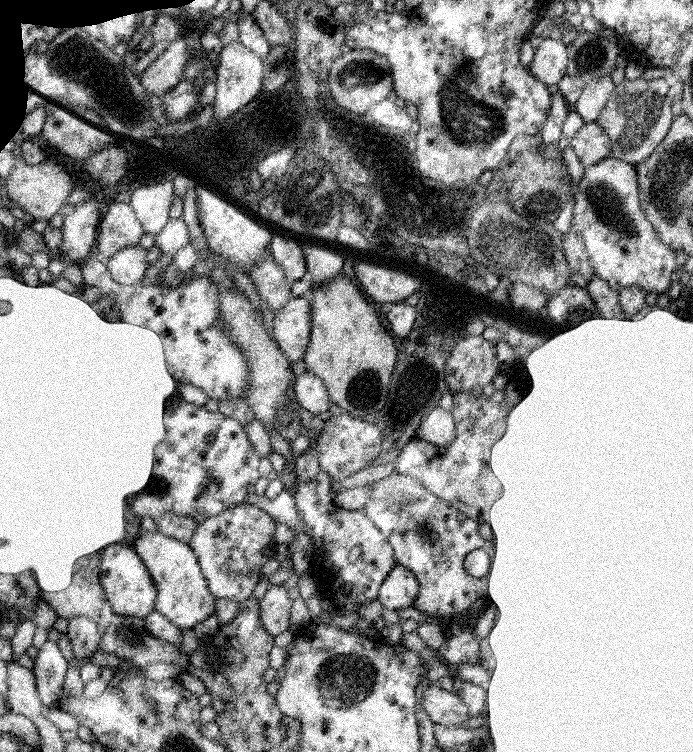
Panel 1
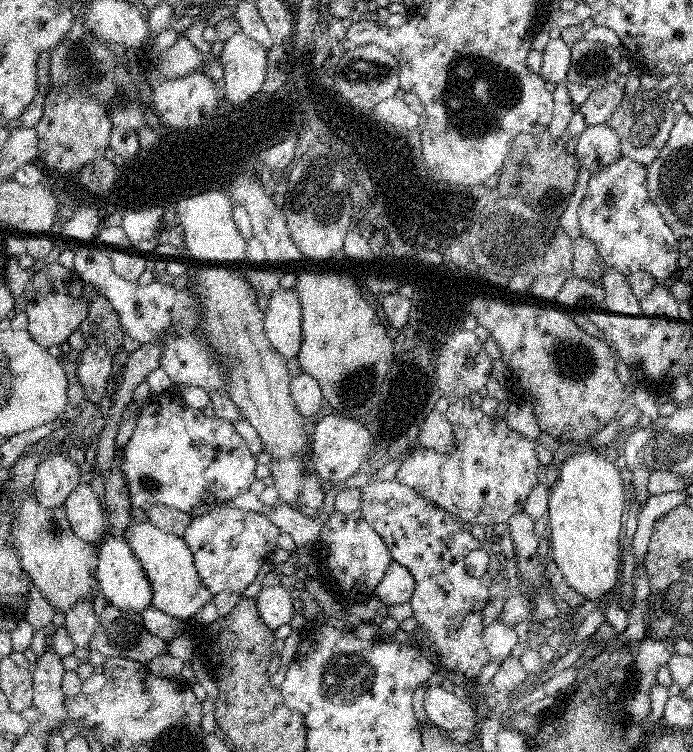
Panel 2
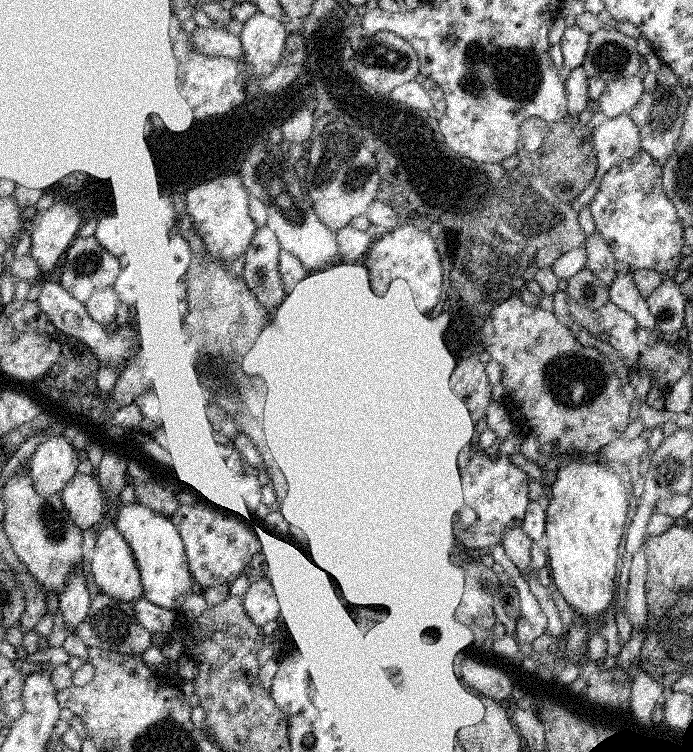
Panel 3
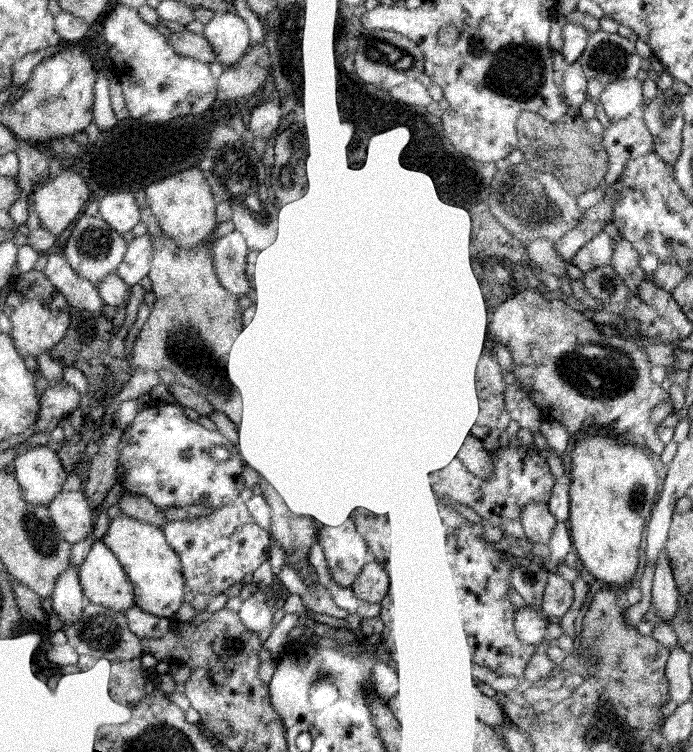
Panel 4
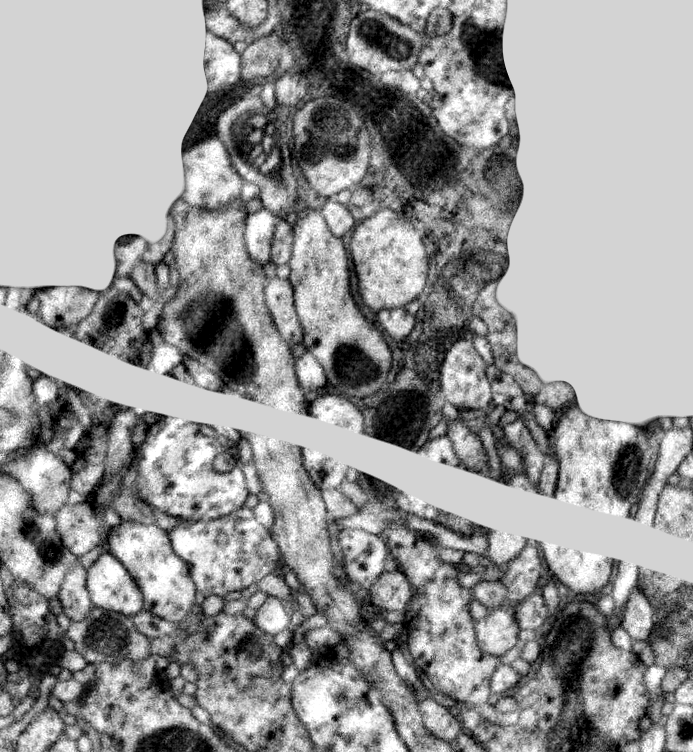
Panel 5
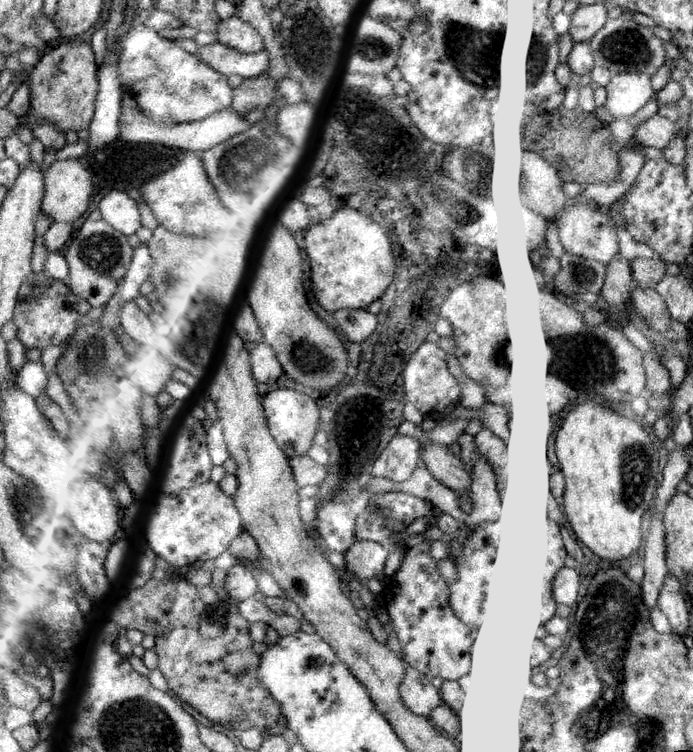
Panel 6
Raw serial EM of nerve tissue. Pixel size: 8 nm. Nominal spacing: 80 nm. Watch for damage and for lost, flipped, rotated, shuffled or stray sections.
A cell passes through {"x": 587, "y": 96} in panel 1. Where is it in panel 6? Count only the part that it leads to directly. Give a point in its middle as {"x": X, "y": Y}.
{"x": 628, "y": 93}

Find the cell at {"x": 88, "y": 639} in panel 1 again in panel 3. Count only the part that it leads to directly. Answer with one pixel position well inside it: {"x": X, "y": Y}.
{"x": 74, "y": 603}

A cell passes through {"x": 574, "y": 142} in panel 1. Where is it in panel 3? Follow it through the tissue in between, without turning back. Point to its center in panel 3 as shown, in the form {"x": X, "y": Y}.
{"x": 617, "y": 138}

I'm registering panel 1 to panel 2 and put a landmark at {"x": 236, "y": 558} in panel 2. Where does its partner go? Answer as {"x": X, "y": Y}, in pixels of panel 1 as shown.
{"x": 239, "y": 557}

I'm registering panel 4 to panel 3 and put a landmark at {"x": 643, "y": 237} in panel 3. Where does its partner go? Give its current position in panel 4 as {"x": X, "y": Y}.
{"x": 662, "y": 232}

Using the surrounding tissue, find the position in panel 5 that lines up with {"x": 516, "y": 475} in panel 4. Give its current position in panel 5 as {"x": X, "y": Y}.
{"x": 501, "y": 456}

